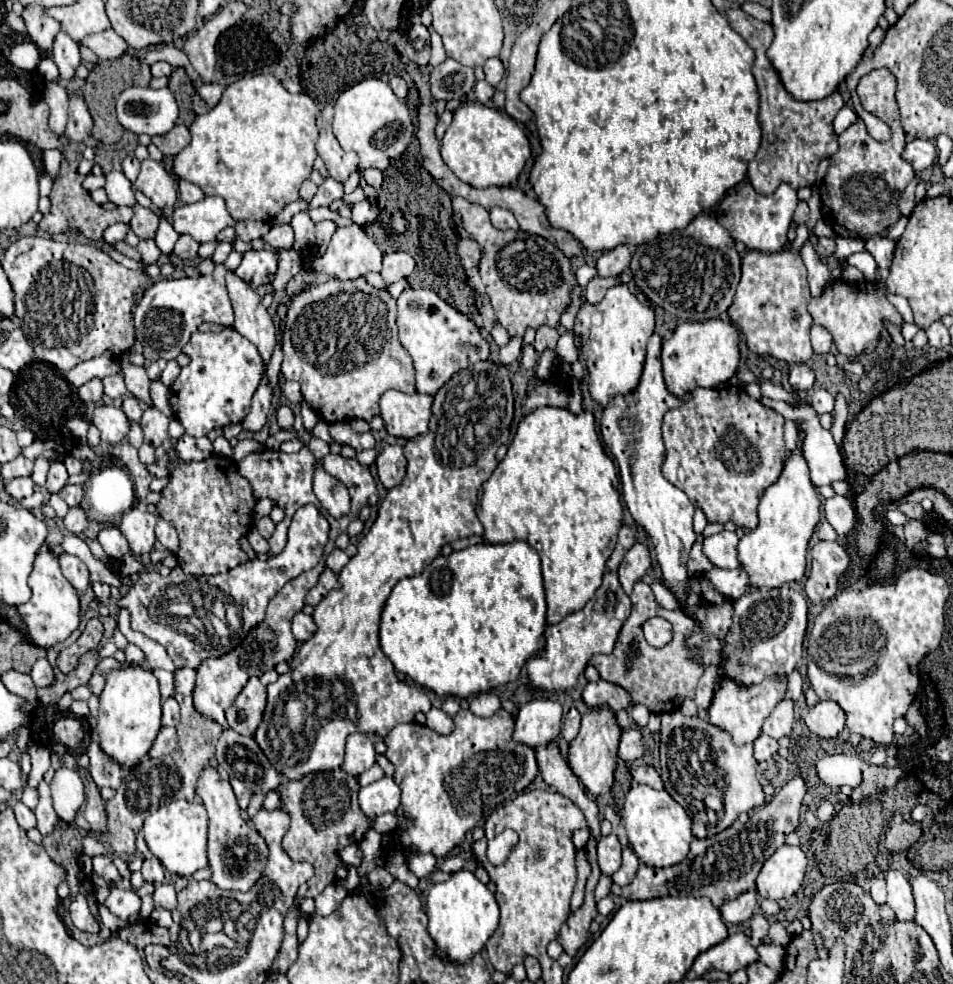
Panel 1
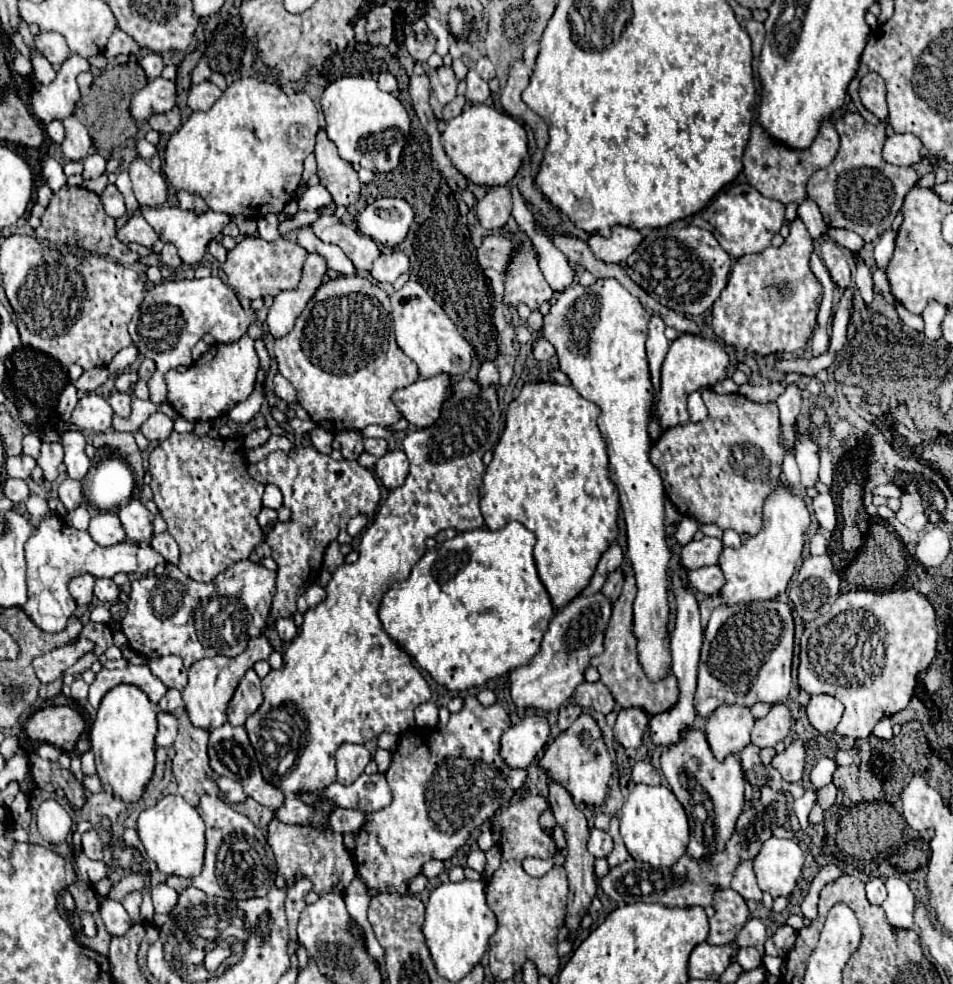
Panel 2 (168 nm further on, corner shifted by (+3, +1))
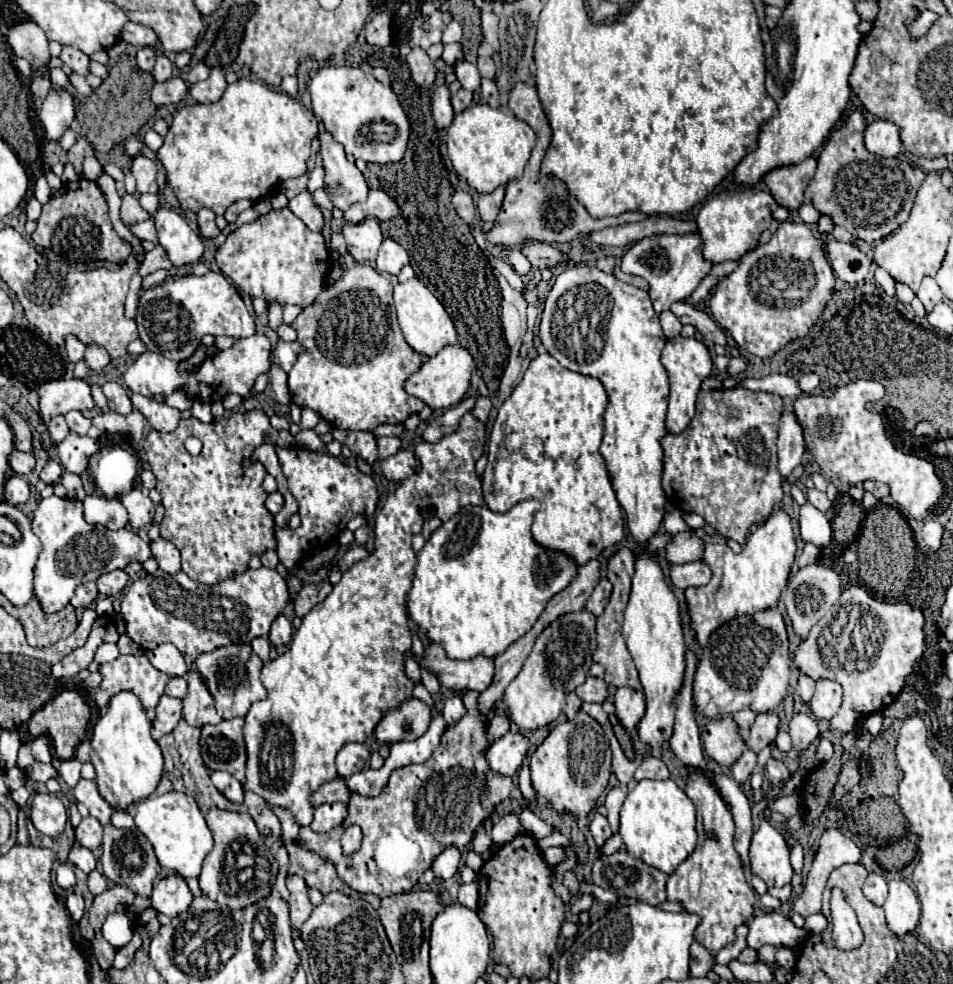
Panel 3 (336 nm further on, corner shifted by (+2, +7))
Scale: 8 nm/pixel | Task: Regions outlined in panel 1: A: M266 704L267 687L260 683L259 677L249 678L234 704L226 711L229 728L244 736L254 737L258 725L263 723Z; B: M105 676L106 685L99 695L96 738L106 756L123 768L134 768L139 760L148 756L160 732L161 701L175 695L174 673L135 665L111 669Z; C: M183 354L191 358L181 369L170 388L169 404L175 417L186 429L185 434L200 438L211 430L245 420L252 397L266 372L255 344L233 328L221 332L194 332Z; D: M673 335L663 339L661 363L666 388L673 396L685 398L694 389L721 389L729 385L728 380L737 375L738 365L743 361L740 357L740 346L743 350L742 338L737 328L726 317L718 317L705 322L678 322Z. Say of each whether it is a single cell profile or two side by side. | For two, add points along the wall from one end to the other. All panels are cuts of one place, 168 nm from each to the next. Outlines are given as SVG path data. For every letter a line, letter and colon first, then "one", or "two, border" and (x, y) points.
A: one
B: two, border (152, 669), (151, 671), (157, 680), (161, 700)
C: one
D: one

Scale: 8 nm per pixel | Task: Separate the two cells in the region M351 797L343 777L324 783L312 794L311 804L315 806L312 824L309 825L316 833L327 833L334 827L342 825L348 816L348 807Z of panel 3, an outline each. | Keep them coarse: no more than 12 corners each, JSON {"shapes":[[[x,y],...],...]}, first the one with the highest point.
{"shapes":[[[343,777],[324,783],[312,794],[315,808],[349,803],[351,792]],[[345,803],[315,808],[312,824],[316,833],[327,833],[348,816]]]}

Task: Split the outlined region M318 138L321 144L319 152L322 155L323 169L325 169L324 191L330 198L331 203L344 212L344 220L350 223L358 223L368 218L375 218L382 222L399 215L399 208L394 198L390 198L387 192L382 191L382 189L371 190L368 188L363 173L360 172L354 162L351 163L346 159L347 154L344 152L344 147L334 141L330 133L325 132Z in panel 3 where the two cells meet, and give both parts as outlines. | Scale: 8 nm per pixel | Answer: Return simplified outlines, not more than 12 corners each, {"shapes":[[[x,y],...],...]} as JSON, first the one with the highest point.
{"shapes":[[[330,133],[318,138],[324,191],[346,212],[371,189]],[[382,189],[371,190],[362,203],[344,212],[343,219],[379,222],[399,215],[399,208]]]}

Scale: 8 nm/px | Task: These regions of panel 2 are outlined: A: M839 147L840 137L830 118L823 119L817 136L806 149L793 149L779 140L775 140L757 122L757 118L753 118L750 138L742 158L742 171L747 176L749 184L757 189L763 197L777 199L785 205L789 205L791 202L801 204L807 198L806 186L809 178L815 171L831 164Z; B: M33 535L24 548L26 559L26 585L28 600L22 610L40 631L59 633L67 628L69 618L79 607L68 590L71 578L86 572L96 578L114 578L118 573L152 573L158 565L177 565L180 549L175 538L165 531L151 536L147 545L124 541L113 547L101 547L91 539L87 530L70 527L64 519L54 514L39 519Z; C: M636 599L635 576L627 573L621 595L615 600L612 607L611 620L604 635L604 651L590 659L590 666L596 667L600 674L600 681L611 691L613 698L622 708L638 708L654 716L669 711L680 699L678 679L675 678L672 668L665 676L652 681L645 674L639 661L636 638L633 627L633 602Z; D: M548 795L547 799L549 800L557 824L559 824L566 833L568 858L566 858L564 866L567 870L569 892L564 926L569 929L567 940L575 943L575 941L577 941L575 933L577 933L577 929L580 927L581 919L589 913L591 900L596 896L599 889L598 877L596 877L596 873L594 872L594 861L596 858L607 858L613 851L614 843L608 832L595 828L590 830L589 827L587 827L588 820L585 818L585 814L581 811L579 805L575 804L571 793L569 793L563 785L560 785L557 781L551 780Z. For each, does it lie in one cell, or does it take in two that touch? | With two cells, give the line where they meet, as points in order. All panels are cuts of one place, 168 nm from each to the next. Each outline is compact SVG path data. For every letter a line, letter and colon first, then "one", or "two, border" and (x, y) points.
A: one
B: two, border (148, 543), (158, 552), (168, 563)
C: one
D: two, border (590, 830), (586, 848), (596, 857)

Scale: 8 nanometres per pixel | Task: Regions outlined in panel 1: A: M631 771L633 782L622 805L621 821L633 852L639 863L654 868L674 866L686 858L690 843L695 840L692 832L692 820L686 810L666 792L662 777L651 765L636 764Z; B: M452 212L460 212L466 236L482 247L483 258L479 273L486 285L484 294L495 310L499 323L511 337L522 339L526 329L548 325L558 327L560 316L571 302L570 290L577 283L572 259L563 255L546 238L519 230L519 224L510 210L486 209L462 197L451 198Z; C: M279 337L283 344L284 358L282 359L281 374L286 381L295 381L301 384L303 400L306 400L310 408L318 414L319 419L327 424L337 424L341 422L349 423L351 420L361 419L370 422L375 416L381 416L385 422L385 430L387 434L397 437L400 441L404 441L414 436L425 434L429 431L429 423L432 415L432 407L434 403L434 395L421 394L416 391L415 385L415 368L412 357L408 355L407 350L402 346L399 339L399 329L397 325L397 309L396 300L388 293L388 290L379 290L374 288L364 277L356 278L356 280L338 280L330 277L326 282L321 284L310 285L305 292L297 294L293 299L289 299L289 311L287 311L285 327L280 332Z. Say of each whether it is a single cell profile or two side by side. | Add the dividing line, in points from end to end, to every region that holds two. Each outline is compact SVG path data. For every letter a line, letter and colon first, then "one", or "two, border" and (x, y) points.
A: two, border (633, 782), (644, 783), (662, 790)
B: two, border (489, 209), (489, 220), (495, 227), (498, 229), (518, 230)
C: two, border (415, 392), (389, 389), (378, 400), (381, 415)

